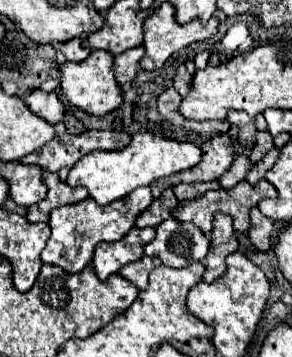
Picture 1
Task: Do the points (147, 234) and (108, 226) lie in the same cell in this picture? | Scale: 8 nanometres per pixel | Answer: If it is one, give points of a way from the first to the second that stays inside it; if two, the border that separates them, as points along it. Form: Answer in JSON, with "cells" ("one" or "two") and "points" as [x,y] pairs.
{"cells":"two","points":[[91,266],[91,260],[98,243],[119,241],[135,226]]}

